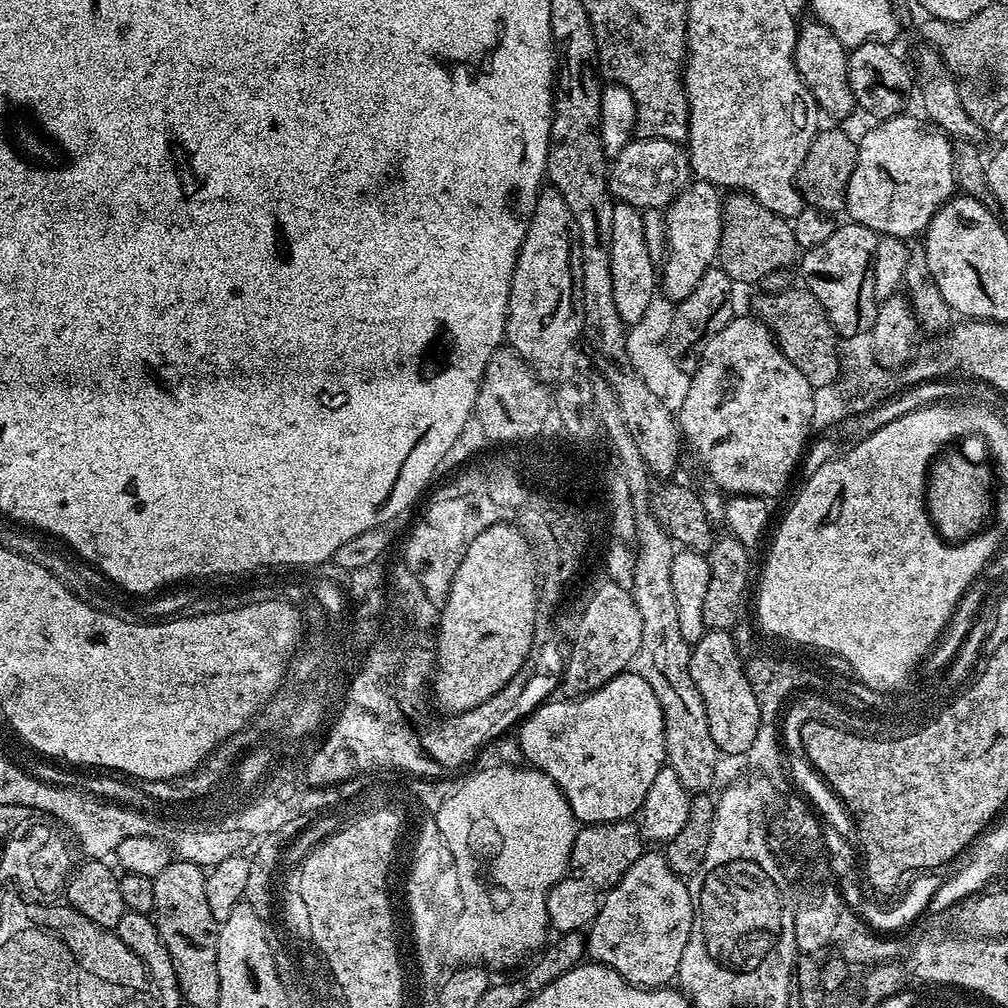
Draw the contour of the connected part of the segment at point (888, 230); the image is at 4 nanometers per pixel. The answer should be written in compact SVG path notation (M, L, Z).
M901 114L877 123L872 126L876 128L870 129L864 137L859 137L854 174L850 174L850 182L843 195L847 219L851 223L866 226L880 236L896 236L903 241L907 241L908 236L919 237L932 221L934 213L952 199L958 188L958 174L954 170L949 137L929 126L923 119L915 120L908 115Z

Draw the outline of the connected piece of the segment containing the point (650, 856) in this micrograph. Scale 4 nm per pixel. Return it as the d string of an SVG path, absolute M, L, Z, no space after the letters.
M645 851L604 897L602 910L586 932L587 955L595 963L613 968L624 980L639 988L662 988L671 985L677 979L682 950L686 950L686 942L690 938L693 911L692 895L688 892L685 877L670 870L666 858L659 851Z

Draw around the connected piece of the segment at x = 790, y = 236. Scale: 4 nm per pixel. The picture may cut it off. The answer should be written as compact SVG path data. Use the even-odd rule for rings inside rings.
M728 194L723 197L722 234L718 266L737 285L759 285L766 274L779 268L791 269L798 260L798 245L791 223L785 217L766 210L762 202L747 194Z

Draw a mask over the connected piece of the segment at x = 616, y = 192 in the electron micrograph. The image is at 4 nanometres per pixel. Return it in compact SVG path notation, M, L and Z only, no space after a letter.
M633 138L611 161L608 169L608 191L621 204L641 210L667 209L680 189L690 180L690 169L685 149L669 140L641 140Z

